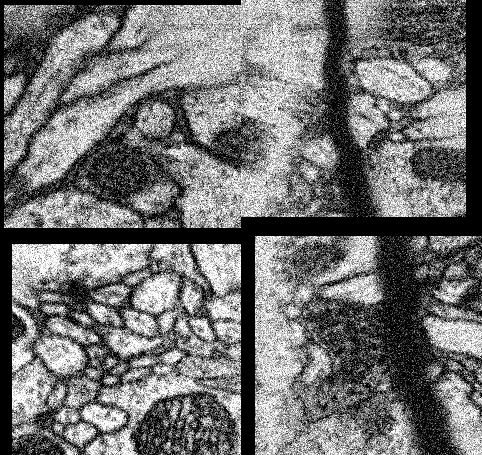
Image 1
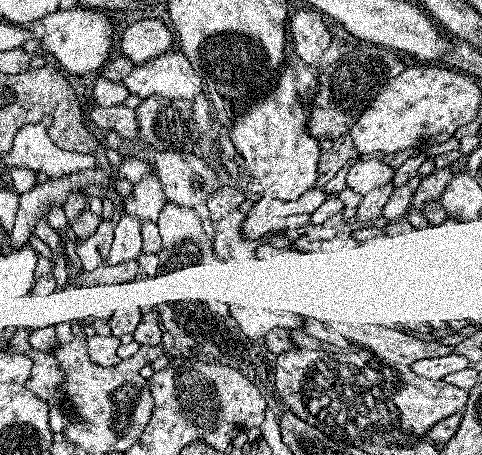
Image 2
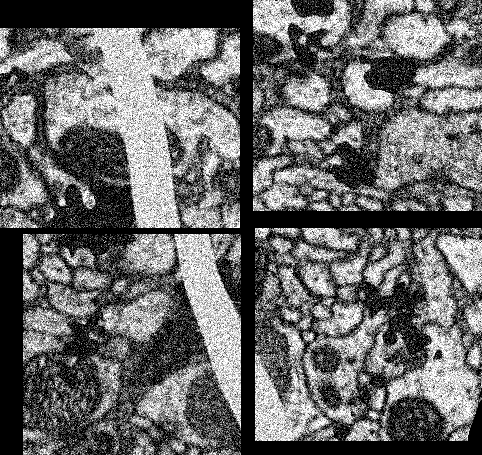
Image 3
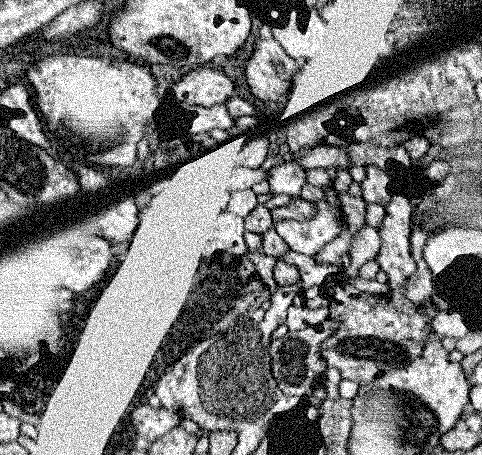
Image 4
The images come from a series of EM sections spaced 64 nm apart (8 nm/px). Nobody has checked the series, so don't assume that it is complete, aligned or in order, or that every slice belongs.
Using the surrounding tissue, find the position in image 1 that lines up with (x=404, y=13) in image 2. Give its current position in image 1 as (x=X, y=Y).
(x=66, y=119)

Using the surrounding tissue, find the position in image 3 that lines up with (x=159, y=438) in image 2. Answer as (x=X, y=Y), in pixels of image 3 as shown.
(x=301, y=401)

